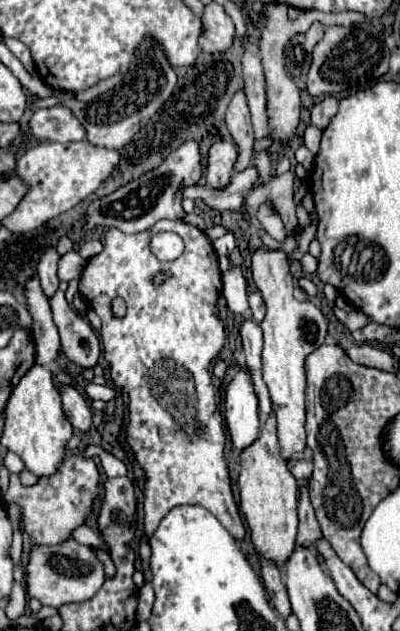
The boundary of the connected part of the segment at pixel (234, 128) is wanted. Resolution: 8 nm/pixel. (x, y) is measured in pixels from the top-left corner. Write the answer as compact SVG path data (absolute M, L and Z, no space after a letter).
M237 91L229 103L227 109L227 129L233 135L237 147L239 147L239 157L235 163L235 171L241 171L249 167L251 157L253 157L253 125L251 125L251 113L247 107L247 97L243 91Z

